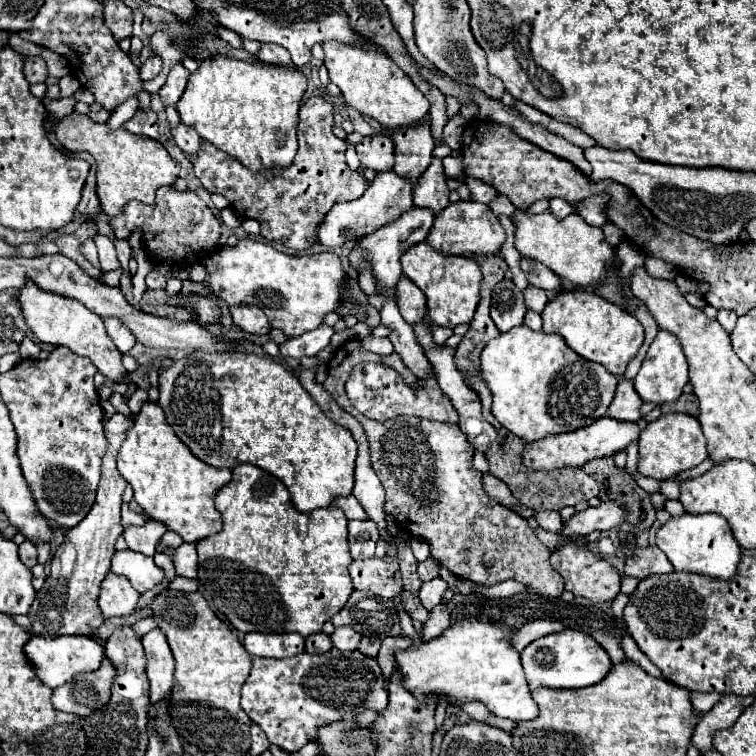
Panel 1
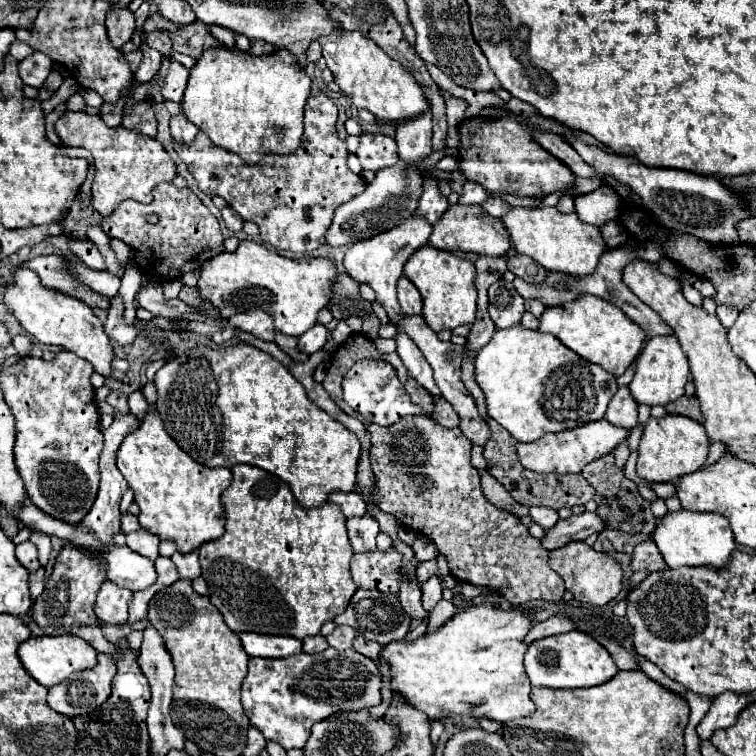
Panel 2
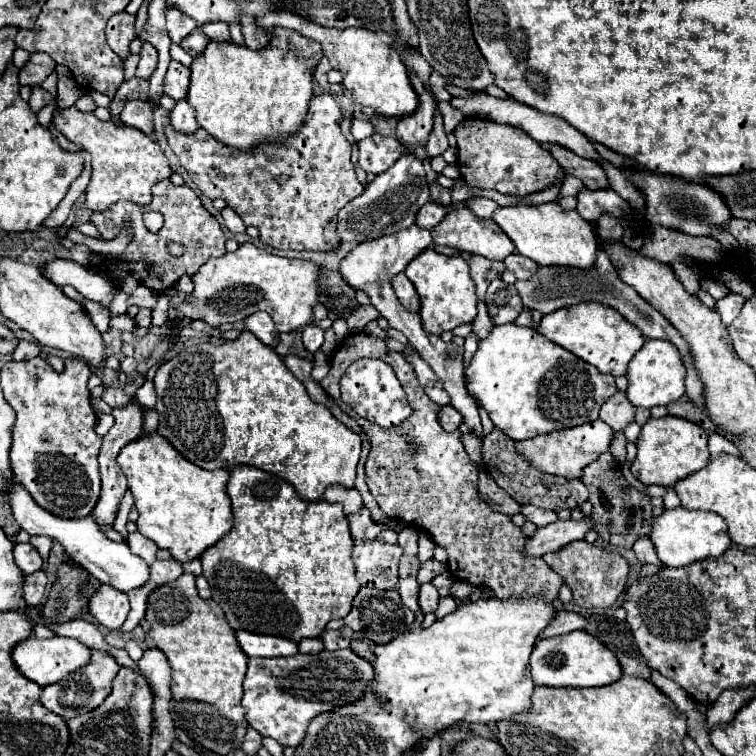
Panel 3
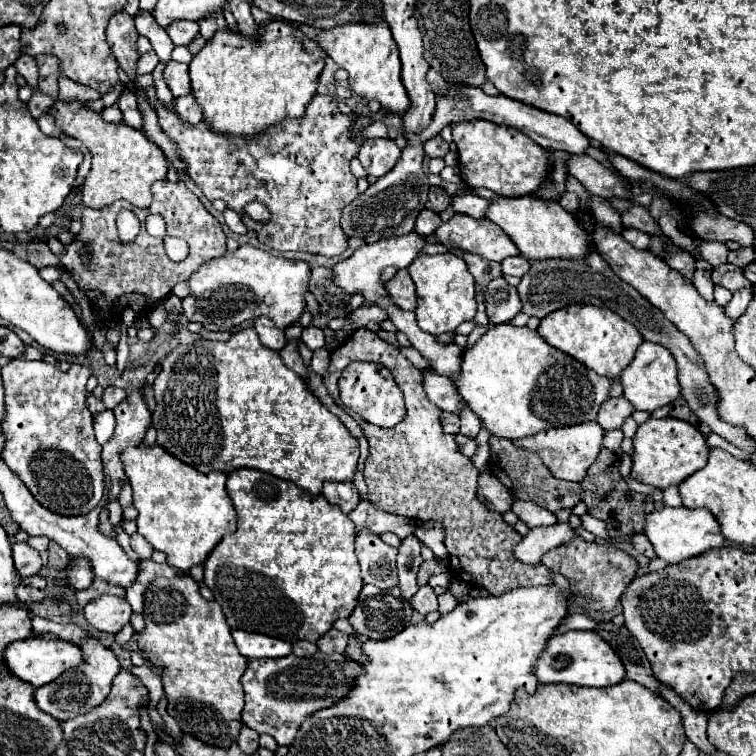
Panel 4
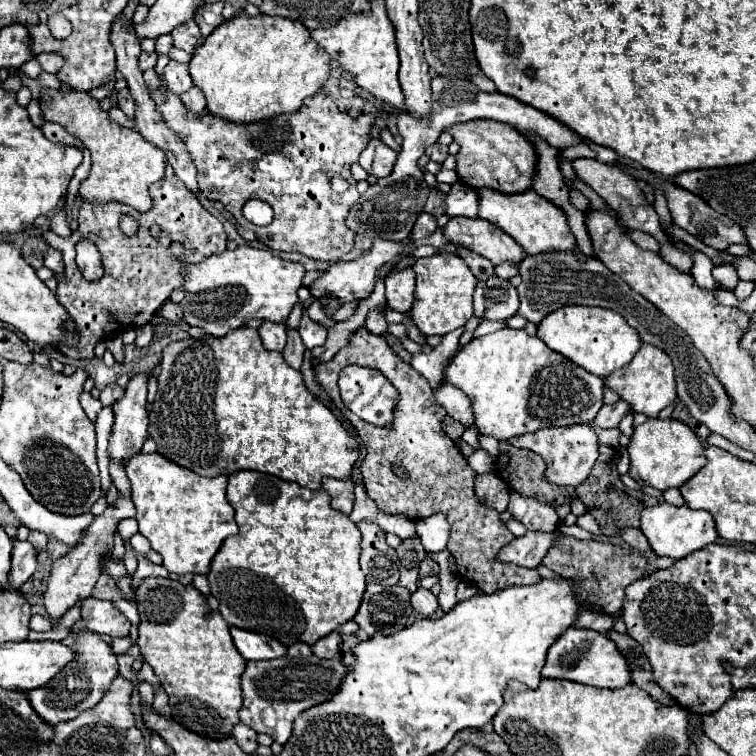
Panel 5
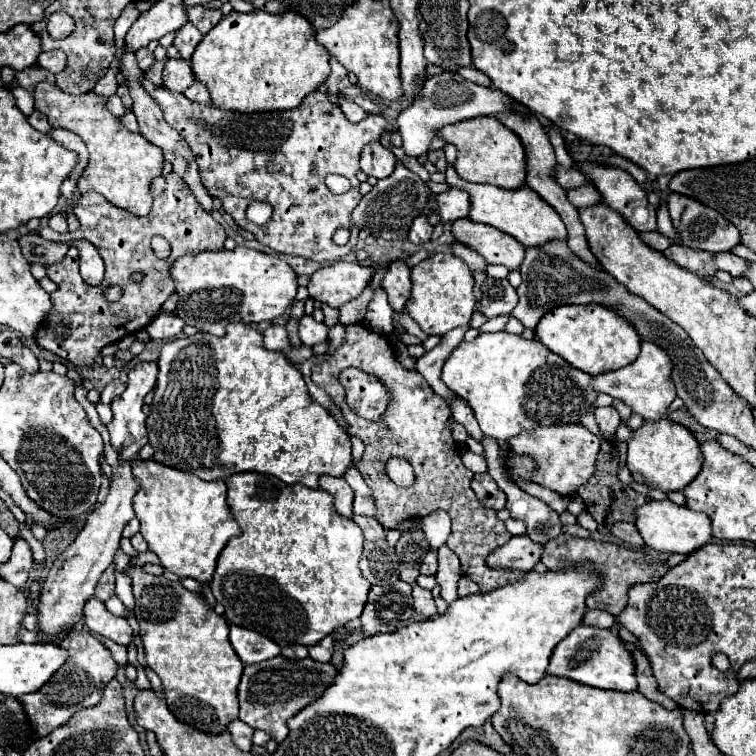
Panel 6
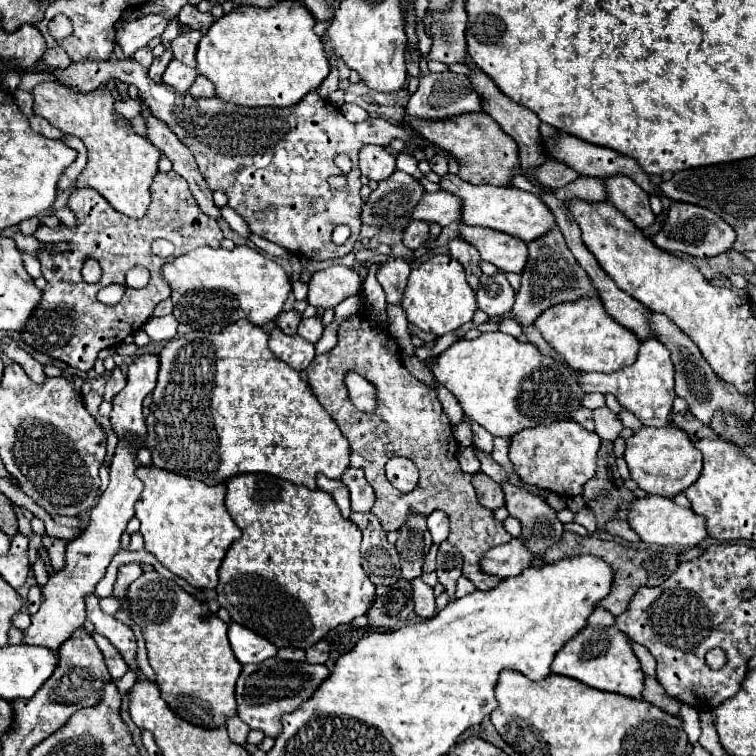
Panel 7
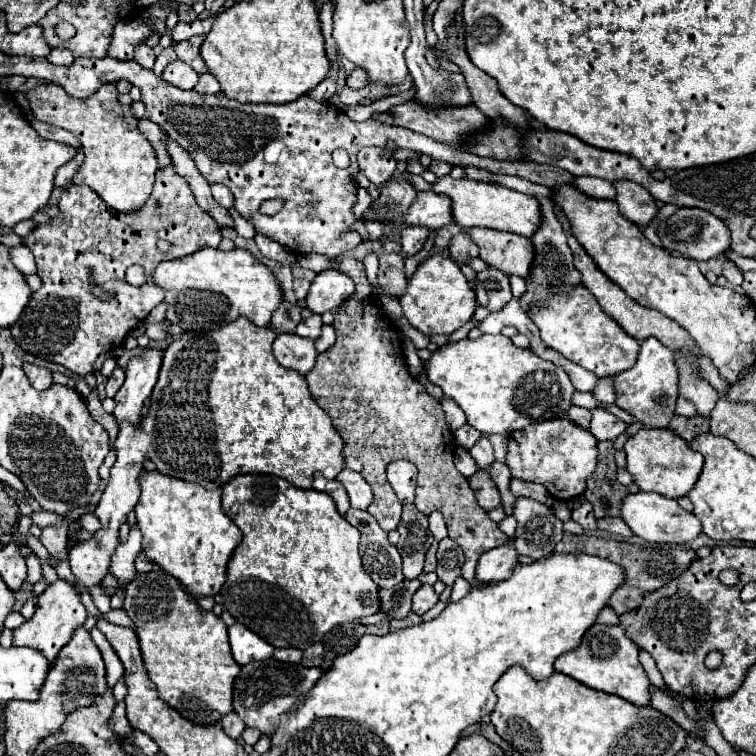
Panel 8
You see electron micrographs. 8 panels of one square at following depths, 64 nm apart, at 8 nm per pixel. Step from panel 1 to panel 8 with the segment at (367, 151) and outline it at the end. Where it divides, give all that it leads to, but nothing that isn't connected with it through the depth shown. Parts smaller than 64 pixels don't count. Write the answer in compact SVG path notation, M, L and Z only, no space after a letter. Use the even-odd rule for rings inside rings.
M360 148L358 166L372 184L382 186L394 176L396 160L390 148Z

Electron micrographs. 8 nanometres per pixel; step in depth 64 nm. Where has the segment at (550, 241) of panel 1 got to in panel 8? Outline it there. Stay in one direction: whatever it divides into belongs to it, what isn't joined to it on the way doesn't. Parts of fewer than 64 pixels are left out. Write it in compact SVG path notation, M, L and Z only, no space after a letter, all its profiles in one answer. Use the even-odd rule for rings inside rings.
M452 176L438 178L432 184L432 192L444 194L452 200L452 220L460 228L494 228L504 232L514 232L520 236L532 236L540 226L540 206L534 196L520 194L510 188L502 188L498 184L476 182L470 178L454 180Z

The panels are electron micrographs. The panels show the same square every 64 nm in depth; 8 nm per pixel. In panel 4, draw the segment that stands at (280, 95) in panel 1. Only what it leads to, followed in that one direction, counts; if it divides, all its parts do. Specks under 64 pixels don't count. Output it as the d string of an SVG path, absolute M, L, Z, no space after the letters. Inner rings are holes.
M282 18L264 22L258 28L258 36L244 36L230 28L218 30L206 46L190 62L192 94L204 108L204 120L210 120L214 132L224 136L254 136L282 118L302 118L306 104L312 100L318 88L318 78L324 70L326 52L312 42L304 32L294 28Z

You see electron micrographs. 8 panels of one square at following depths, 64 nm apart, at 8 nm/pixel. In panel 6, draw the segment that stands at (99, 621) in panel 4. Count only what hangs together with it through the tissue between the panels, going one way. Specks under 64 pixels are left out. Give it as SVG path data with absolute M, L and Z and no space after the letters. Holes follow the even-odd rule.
M92 596L84 606L84 624L90 628L90 632L110 638L116 644L130 646L132 642L132 628L126 622L126 618L110 614L104 604Z

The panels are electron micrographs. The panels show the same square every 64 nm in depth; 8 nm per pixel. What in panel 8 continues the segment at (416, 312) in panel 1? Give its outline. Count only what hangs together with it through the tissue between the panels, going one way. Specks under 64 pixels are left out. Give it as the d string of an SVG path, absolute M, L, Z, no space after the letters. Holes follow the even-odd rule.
M382 254L380 256L378 282L390 296L398 298L404 292L406 276L404 276L404 258L400 254Z

